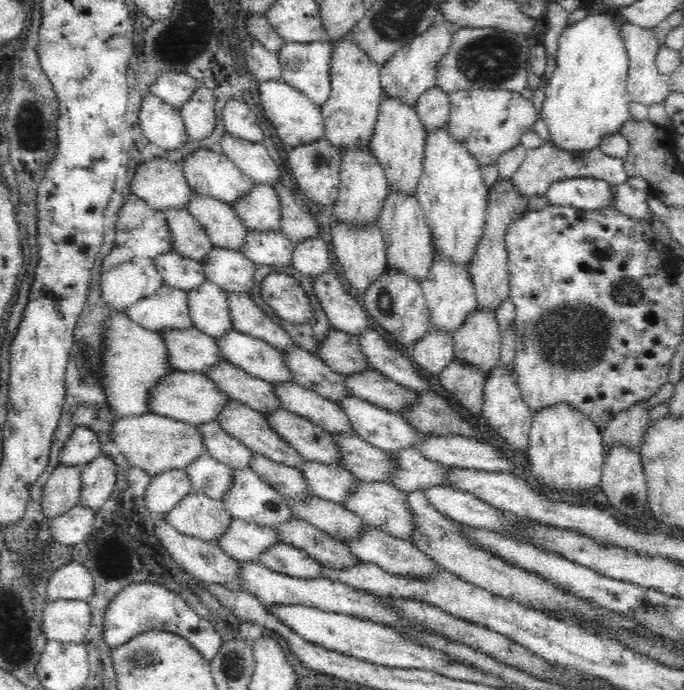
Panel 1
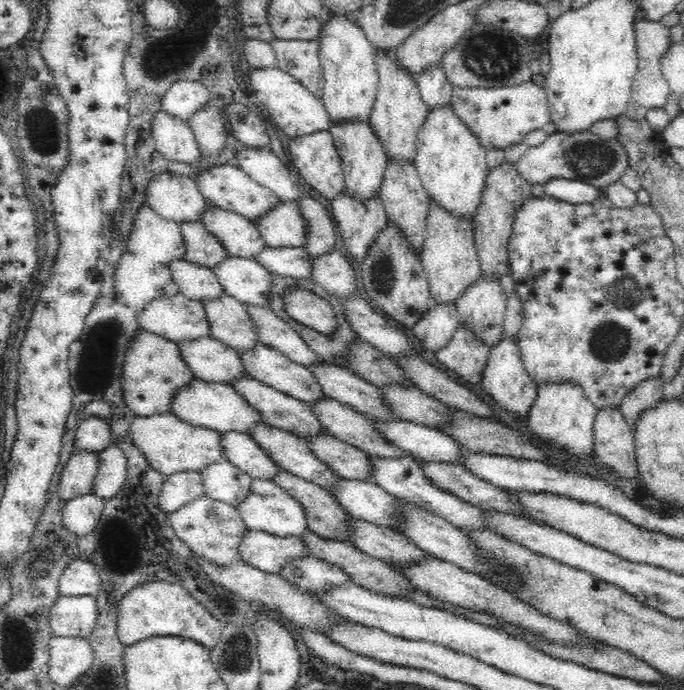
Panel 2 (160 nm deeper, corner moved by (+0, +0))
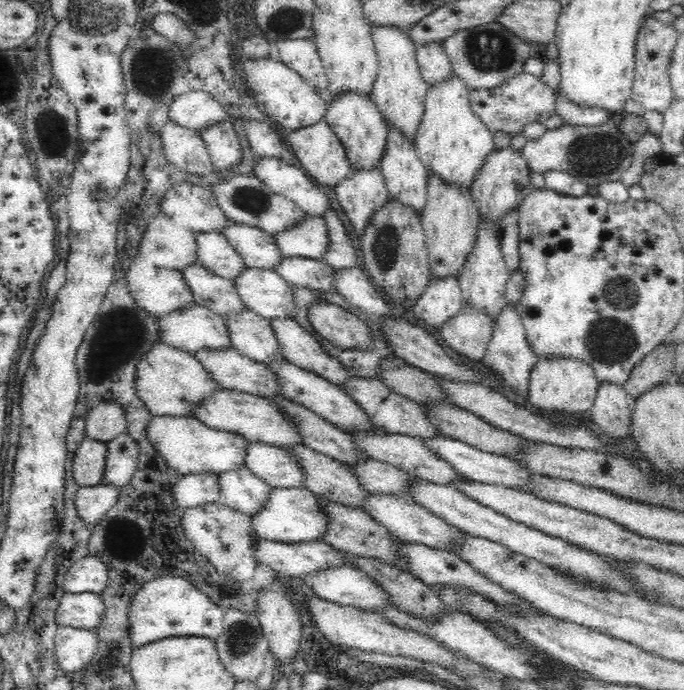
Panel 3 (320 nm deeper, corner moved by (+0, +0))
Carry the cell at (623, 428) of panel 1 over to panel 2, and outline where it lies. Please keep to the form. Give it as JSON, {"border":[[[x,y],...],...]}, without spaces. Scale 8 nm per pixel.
{"border":[[[659,376],[658,379],[645,381],[630,392],[617,406],[623,421],[634,429],[634,426],[638,424],[638,420],[641,418],[640,414],[654,408],[661,402],[664,387],[662,378]]]}

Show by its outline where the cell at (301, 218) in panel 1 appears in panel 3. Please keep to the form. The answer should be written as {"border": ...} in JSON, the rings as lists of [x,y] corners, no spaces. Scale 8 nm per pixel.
{"border":[[[330,206],[322,211],[321,217],[328,233],[328,246],[322,252],[321,260],[332,268],[352,266],[356,263],[357,254],[346,226]]]}

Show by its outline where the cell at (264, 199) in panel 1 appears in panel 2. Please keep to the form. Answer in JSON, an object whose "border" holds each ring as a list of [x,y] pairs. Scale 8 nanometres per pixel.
{"border":[[[278,200],[251,222],[258,229],[266,246],[304,246],[302,217],[295,201]]]}

